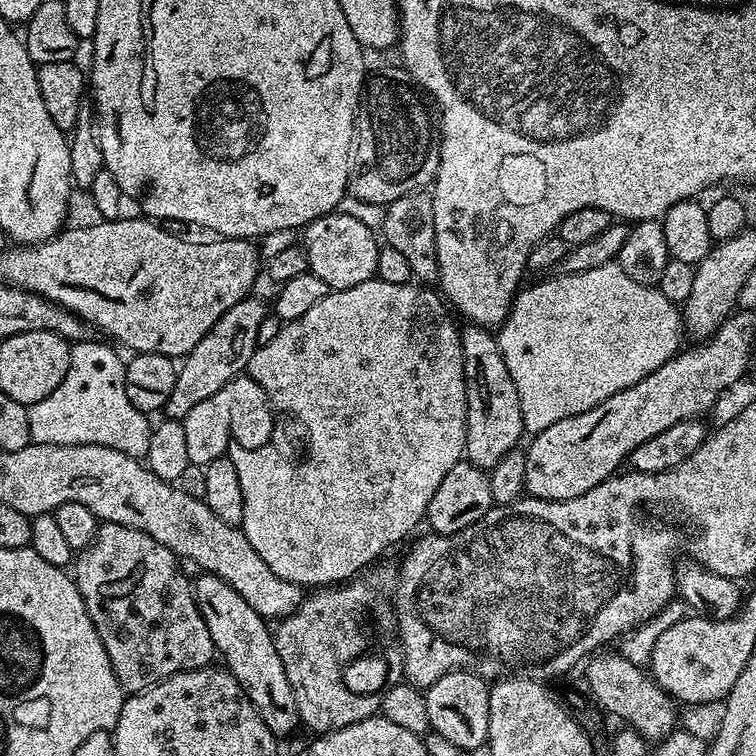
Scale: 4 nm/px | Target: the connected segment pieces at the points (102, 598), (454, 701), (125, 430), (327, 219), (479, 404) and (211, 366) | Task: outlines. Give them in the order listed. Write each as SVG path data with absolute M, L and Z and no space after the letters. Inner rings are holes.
M101 523L96 530L96 536L87 548L83 549L74 560L74 579L78 590L82 594L82 602L86 602L86 610L90 614L90 622L94 622L94 630L98 630L98 638L102 638L102 646L106 646L106 654L110 658L110 666L118 678L120 687L125 693L145 692L152 685L160 680L165 680L167 676L172 676L175 672L189 672L195 668L206 668L213 663L217 655L214 642L210 638L210 630L206 630L206 622L196 605L193 585L190 580L184 577L181 561L162 542L154 542L150 534L142 534L142 530L130 530L130 526L118 526L117 524Z
M451 672L438 678L424 692L426 714L430 714L431 731L460 748L473 750L482 747L488 739L490 702L488 701L489 681L473 672Z
M89 338L71 345L70 370L66 370L66 378L62 378L42 402L27 405L31 443L110 446L127 456L147 457L153 425L148 424L149 417L126 398L126 360L108 344Z
M338 211L327 212L317 220L311 220L302 232L302 247L308 256L308 271L322 278L322 282L326 282L329 290L334 292L345 292L350 290L350 286L371 280L376 276L381 249L381 245L376 244L376 238L378 242L377 233L358 222L358 219Z
M468 324L461 329L463 374L467 386L467 442L465 457L479 468L490 470L524 436L521 402L506 362L497 346L496 336L481 325Z
M247 296L242 302L230 306L225 314L219 316L194 350L185 356L177 371L174 391L164 407L167 419L183 421L194 406L216 394L222 386L235 381L247 369L250 358L258 347L258 329L268 315L265 304L254 297Z

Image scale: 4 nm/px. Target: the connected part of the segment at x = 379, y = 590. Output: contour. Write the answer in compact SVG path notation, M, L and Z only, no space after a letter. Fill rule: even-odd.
M361 574L347 582L341 582L335 586L328 586L323 590L313 591L316 593L313 596L311 593L311 595L305 598L297 606L296 612L290 613L290 615L281 619L275 625L274 635L276 637L278 658L282 658L282 666L286 666L286 678L290 678L290 690L294 690L294 702L298 706L300 723L305 729L308 727L312 731L312 734L323 734L325 732L333 732L334 730L342 730L354 722L362 722L366 718L377 715L380 711L380 703L384 701L388 691L405 679L404 651L401 648L401 638L398 635L398 625L393 601L391 599L388 601L388 592L384 589L383 582L376 576L368 575Z

